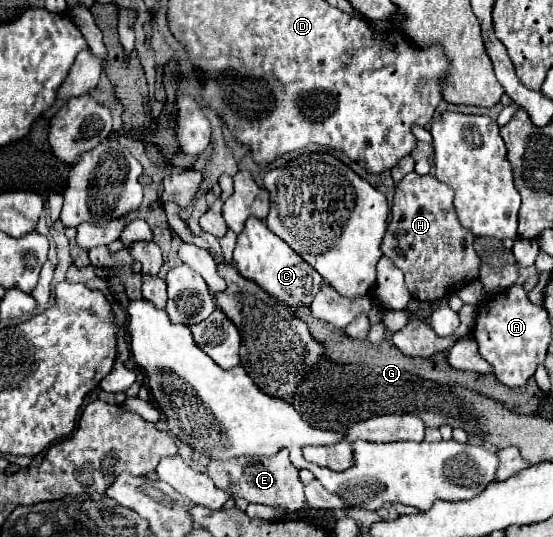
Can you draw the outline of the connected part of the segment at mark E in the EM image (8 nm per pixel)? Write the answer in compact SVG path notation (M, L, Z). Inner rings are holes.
M286 450L270 458L238 458L238 460L228 460L228 462L210 460L208 464L208 476L212 478L212 482L220 490L226 490L232 498L266 504L270 508L284 508L288 514L298 512L306 504L304 484L298 474L300 470L290 462Z

